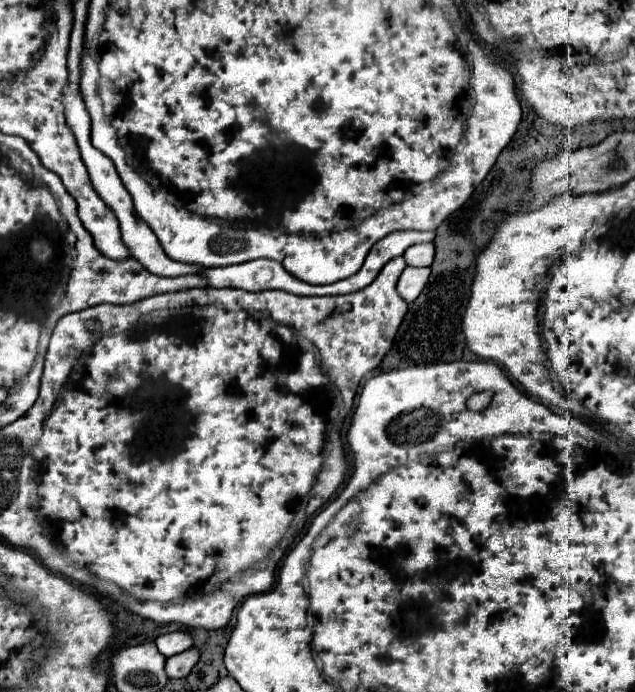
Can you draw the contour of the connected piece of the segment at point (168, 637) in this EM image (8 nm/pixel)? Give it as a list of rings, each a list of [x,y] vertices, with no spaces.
[[[176,631],[176,633],[164,633],[160,637],[154,639],[158,651],[164,655],[164,657],[172,657],[180,651],[186,651],[192,647],[192,637],[188,633],[182,633],[182,631]]]

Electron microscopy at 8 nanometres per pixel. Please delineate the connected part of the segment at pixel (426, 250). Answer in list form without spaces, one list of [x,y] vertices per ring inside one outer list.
[[[434,243],[412,245],[412,247],[408,247],[408,251],[402,257],[412,267],[430,267],[434,261]]]

